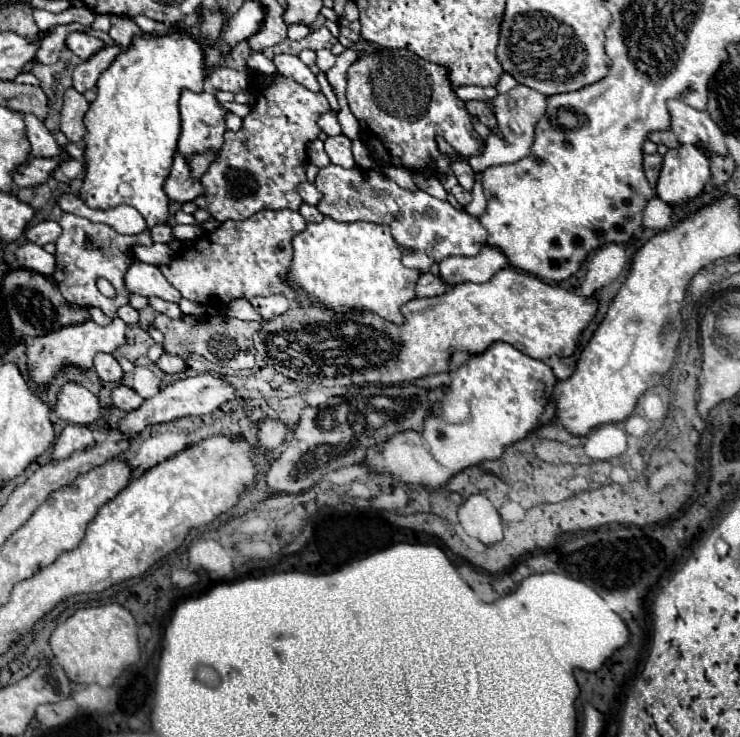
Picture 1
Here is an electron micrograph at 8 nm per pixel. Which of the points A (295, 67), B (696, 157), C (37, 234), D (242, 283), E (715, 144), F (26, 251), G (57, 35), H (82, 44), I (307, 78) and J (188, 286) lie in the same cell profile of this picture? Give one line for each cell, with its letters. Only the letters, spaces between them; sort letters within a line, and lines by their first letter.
A I
B
C
D J
E
F
G
H

